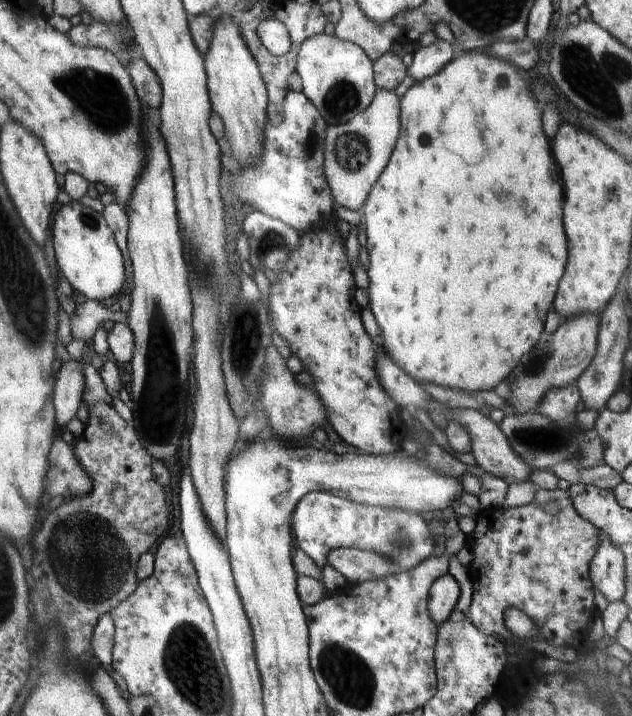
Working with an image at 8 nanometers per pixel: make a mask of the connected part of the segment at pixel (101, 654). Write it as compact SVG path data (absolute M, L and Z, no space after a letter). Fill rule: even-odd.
M106 613L96 628L91 656L109 668L112 668L115 658L116 634L113 613Z

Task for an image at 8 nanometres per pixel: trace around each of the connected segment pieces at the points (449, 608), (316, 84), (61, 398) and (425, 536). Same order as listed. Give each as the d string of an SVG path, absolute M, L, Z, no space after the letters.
M446 573L437 579L430 588L429 593L429 613L436 626L441 627L455 610L460 598L460 586L458 582Z
M322 33L306 38L298 49L295 71L302 79L302 92L331 125L348 123L360 115L370 107L377 94L373 62L366 52L358 44L340 40L335 35Z
M70 359L62 364L57 376L55 400L58 424L68 429L69 424L78 416L84 404L86 392L86 374L84 366L78 360Z
M309 492L302 496L293 511L292 528L298 548L304 550L322 570L334 549L372 550L390 562L398 571L412 570L434 552L434 540L420 513L402 509L356 503L329 492Z

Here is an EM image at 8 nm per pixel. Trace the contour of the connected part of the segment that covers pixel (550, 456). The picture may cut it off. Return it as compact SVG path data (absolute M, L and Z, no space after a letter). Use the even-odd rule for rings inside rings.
M532 411L505 416L498 423L498 428L502 429L514 452L517 452L518 456L521 456L530 468L551 470L554 464L566 461L572 454L578 454L583 442L590 442L591 438L596 436L594 428L590 431L586 430L580 424L576 424L574 420L576 420L576 413L564 418L564 420L552 422L552 420L544 418L542 414Z

